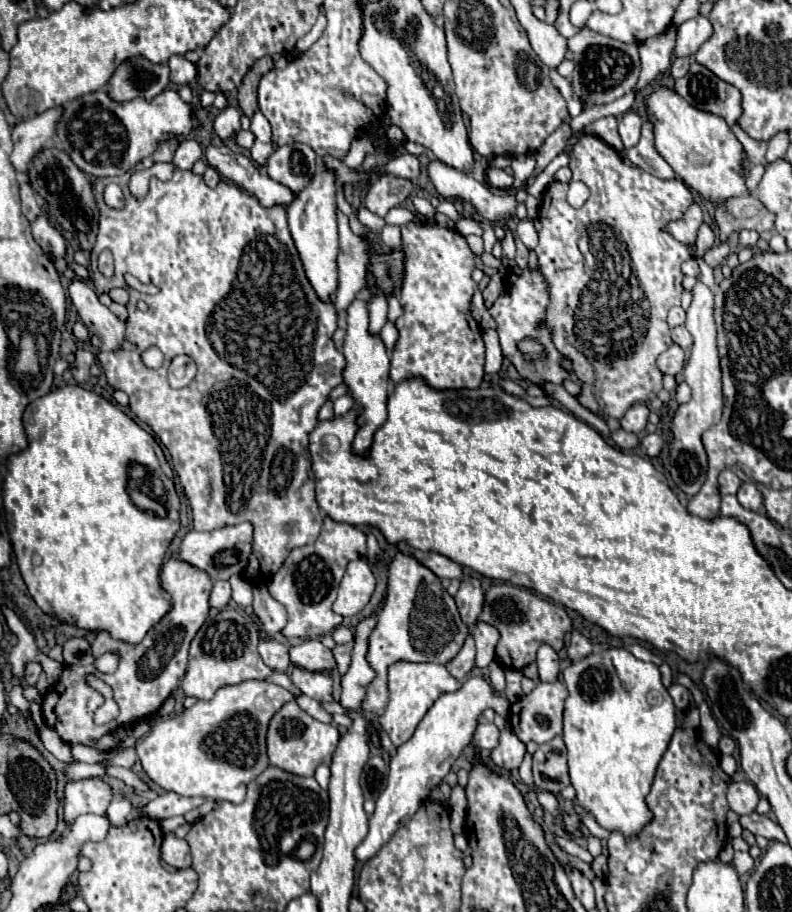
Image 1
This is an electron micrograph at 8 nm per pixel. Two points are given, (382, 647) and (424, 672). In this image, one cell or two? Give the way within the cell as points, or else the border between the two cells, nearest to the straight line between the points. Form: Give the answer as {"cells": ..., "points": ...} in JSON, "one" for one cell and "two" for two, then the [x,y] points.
{"cells":"two","points":[[376,717],[384,714],[389,701],[388,669],[390,665],[400,661],[407,661],[410,663],[430,662],[446,666]]}

